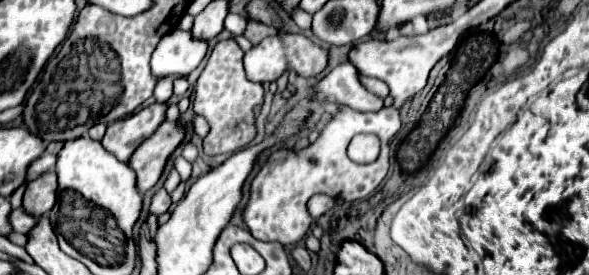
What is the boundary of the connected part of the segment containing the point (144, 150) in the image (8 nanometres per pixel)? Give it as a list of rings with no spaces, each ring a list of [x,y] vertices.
[[[163,122],[161,128],[157,128],[157,132],[149,136],[149,140],[137,146],[137,152],[133,152],[129,166],[137,174],[137,190],[141,194],[155,186],[169,154],[183,142],[183,138],[183,128],[177,126],[177,122]]]

